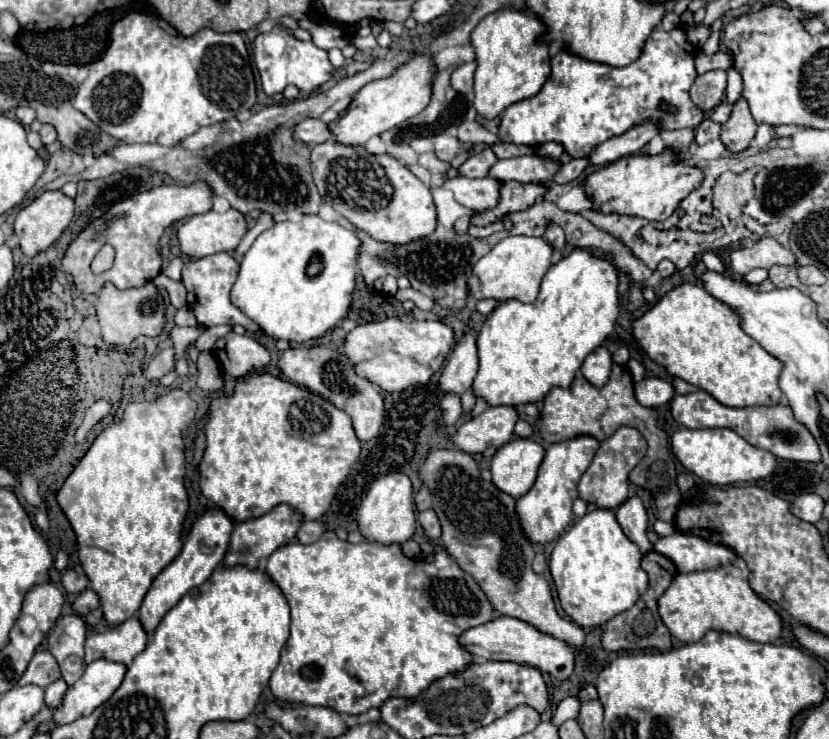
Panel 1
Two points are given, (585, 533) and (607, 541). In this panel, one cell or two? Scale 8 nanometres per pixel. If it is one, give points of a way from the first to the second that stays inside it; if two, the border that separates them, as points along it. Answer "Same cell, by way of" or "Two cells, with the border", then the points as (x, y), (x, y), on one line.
Same cell, by way of (599, 527)

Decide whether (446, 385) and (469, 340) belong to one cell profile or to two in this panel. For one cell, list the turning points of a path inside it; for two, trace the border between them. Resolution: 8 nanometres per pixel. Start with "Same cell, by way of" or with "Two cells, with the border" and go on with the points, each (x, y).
Same cell, by way of (462, 374)

